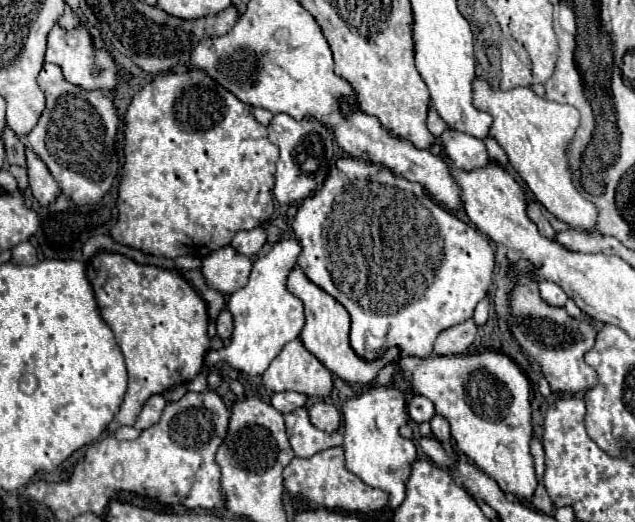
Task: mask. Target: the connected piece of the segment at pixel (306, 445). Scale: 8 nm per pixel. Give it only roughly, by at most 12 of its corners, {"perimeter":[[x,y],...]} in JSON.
{"perimeter":[[305,407],[285,417],[297,457],[343,443],[339,431],[315,429]]}

